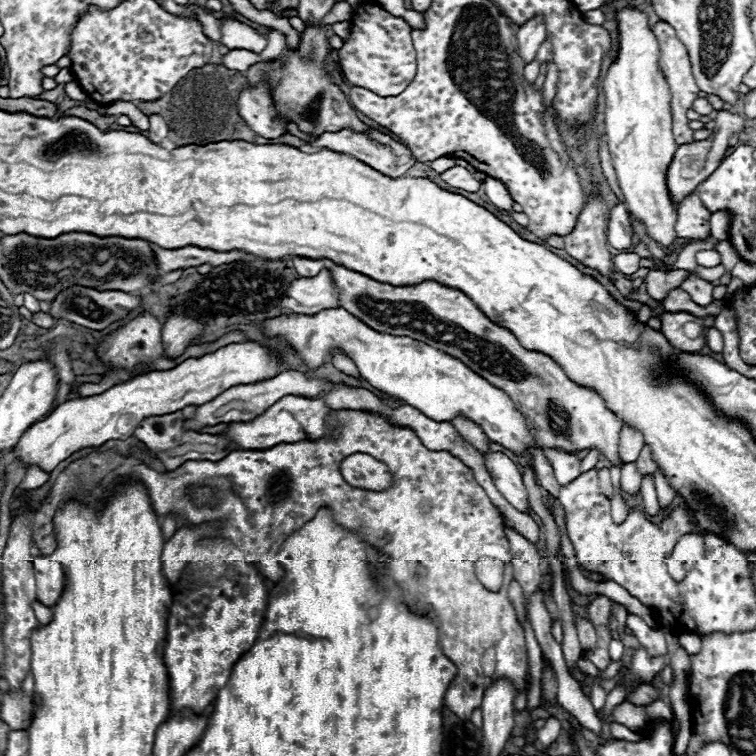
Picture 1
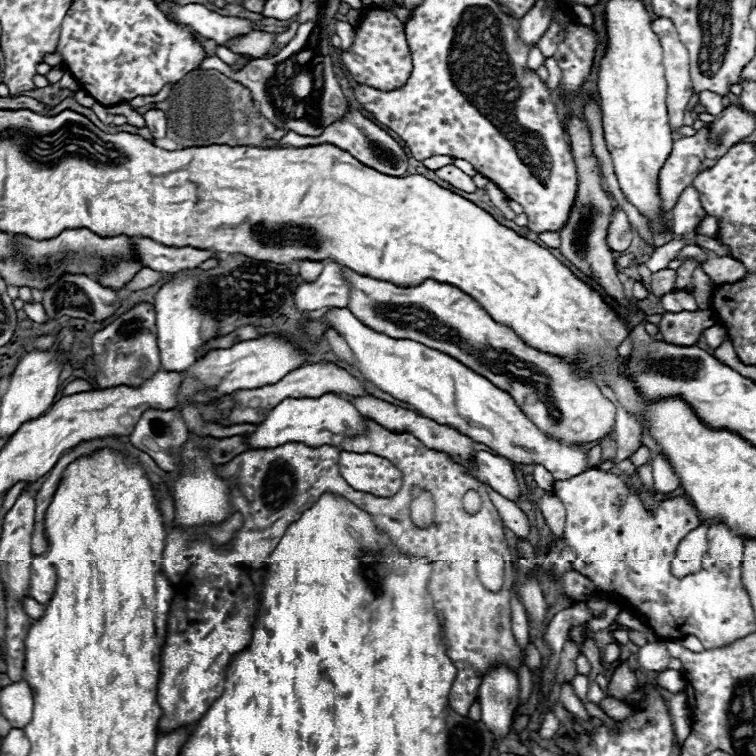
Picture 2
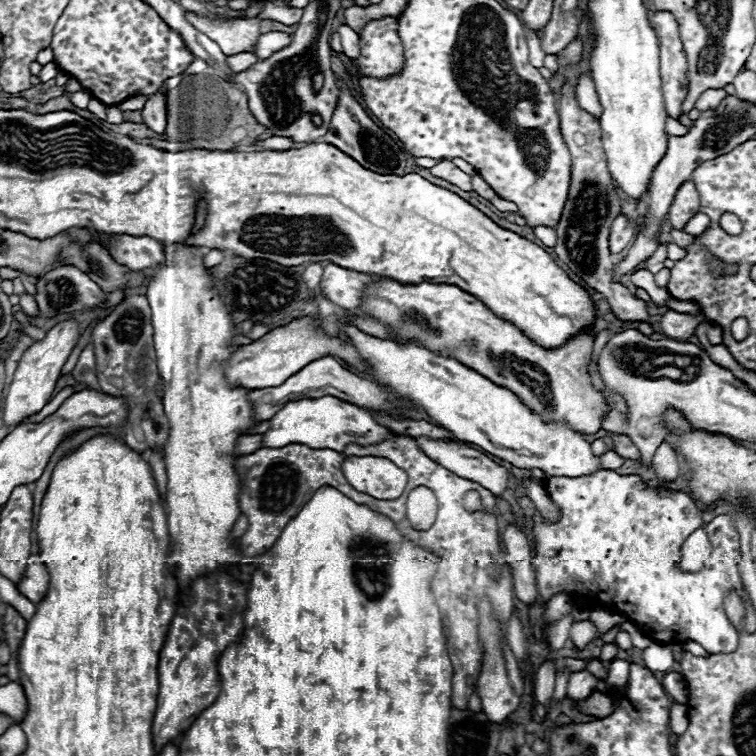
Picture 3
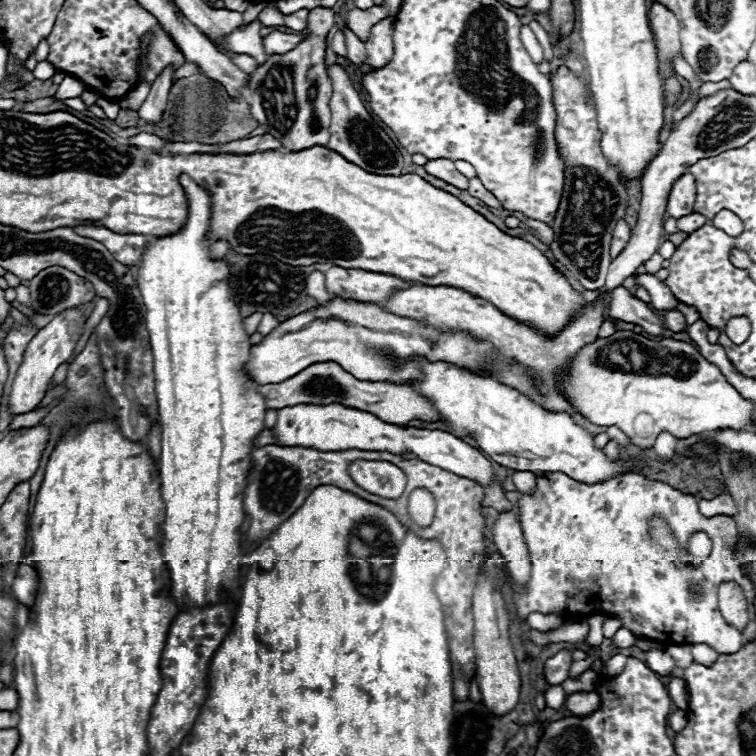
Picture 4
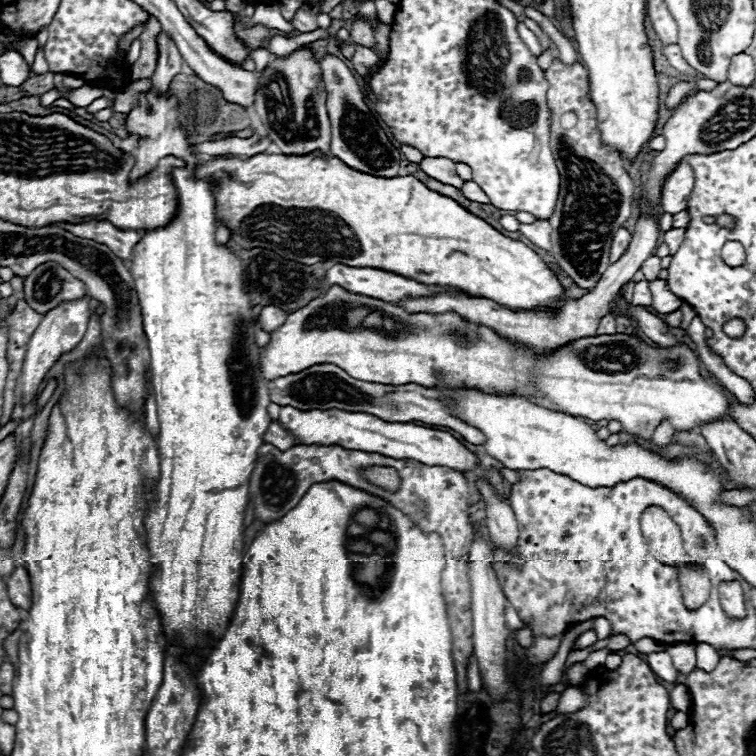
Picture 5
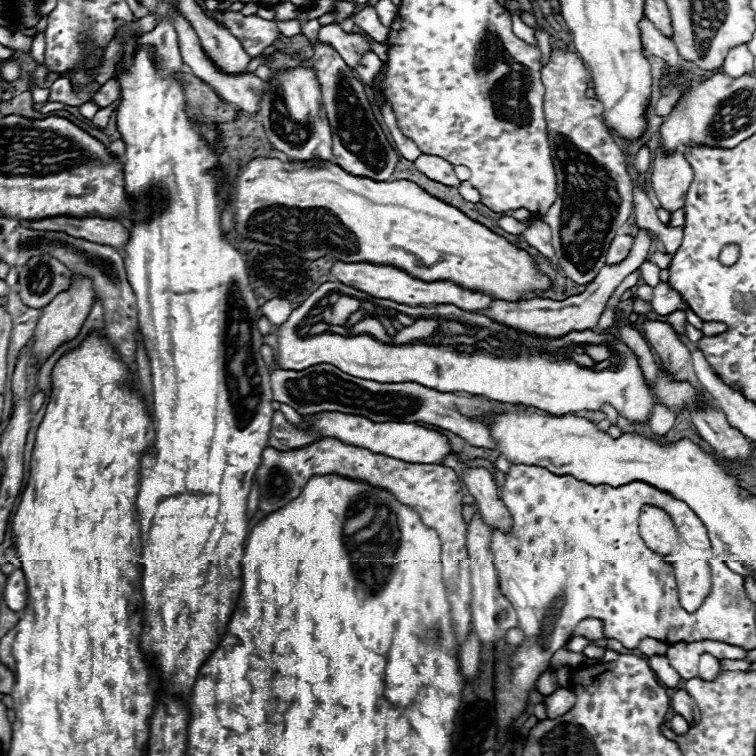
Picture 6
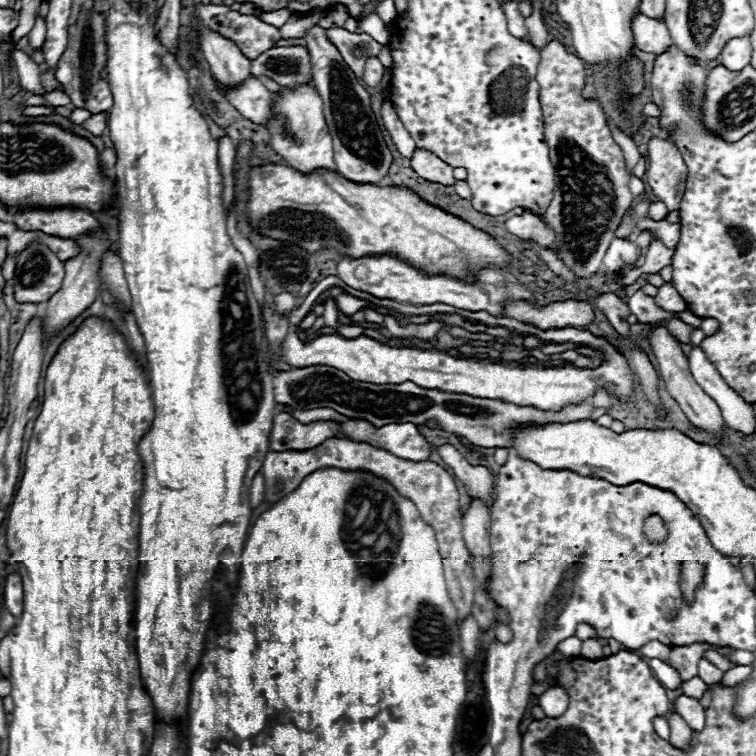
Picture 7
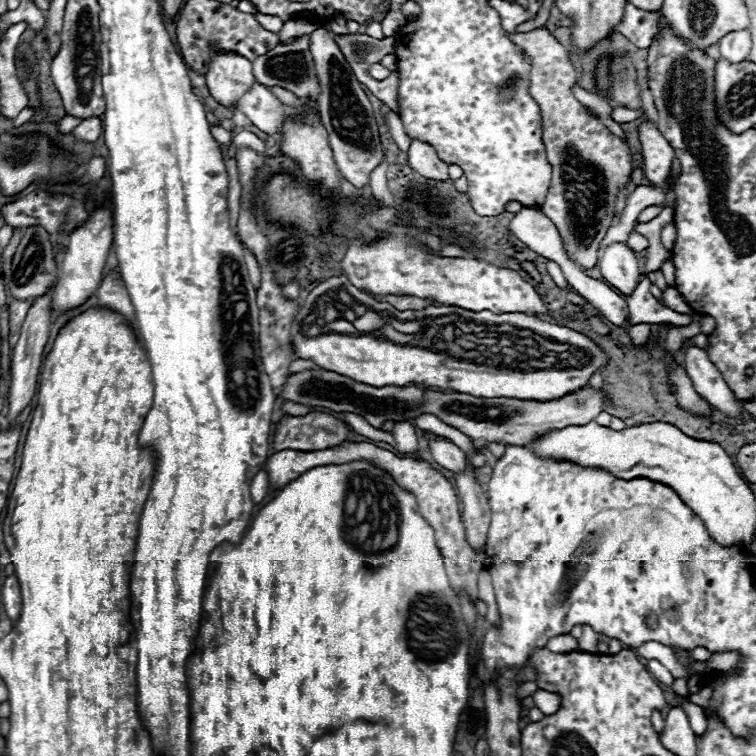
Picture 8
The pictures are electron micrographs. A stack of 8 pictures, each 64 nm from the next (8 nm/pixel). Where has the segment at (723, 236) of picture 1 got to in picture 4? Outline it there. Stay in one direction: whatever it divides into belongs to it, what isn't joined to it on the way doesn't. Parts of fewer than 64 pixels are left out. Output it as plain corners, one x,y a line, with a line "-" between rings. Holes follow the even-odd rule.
688,214
688,216
684,216
684,220
678,220
676,222
678,230
682,230
686,234
692,234
694,230
698,230
704,224
706,224
706,218
702,214

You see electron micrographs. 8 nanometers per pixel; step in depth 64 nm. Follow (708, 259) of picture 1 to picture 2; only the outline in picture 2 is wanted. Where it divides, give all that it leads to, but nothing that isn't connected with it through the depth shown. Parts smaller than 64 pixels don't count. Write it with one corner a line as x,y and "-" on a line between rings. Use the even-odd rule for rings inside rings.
688,245
680,250
677,259
684,257
694,257
698,260
700,265
702,265
707,259
706,253
700,247
695,245

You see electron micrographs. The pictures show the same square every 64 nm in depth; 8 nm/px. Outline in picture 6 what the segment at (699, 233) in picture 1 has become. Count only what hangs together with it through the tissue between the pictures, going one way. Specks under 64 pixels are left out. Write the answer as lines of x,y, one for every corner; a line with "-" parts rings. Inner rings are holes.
664,148
654,150
652,188
664,210
676,212
684,208
684,196
690,188
690,182
692,168
680,152
666,156

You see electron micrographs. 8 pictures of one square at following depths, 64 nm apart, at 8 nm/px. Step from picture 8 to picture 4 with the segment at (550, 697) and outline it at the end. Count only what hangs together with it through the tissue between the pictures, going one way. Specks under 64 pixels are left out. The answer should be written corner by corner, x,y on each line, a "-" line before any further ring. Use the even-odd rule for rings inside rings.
582,692
566,696
566,708
578,716
588,716
600,708
600,696
596,692

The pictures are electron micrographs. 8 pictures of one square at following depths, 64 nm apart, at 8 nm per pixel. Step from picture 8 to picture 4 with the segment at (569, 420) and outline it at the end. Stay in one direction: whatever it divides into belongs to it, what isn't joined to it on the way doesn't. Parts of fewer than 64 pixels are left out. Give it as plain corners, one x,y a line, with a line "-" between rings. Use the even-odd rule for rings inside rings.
316,362
298,372
296,376
280,382
280,384
268,384
260,388
260,394
266,400
266,410
270,408
284,408
288,404
344,404
350,408
358,408
364,412
370,412
378,416
384,422
390,424
408,424
414,418
420,420
438,420
438,412
432,408
428,400
424,400
420,394
416,394
408,386
400,386
394,382
368,382
358,380
350,372
346,372
336,362

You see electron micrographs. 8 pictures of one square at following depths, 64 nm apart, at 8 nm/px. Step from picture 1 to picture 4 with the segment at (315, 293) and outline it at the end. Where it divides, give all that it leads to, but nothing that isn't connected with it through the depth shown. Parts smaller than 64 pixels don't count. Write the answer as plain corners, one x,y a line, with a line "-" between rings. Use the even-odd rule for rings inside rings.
332,266
324,274
326,290
332,296
340,296
344,300
356,300
356,302
380,302
392,288
408,288
408,282
388,276
388,274
376,274
376,272
364,272
354,268
340,268

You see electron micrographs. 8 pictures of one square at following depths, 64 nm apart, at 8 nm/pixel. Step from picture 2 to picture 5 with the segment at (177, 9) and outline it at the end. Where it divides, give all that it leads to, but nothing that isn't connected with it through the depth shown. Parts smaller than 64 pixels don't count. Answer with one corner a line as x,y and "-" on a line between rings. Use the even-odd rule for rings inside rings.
244,44
244,48
246,48
248,56
256,62
256,70
258,70
258,72
262,72
262,70
268,66
268,60
272,60
272,54
270,54
266,48
256,48
256,50
252,50
252,48
248,48
246,44

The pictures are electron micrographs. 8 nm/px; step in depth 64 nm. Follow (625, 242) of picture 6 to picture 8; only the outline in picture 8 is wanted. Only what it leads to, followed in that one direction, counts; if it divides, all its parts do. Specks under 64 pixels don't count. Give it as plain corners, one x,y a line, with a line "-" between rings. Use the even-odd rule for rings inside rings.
614,242
600,256
600,272
606,282
618,288
624,296
630,296
640,274
638,256
628,244

